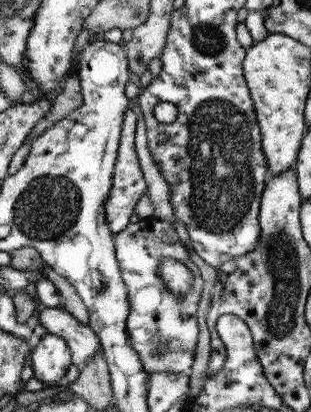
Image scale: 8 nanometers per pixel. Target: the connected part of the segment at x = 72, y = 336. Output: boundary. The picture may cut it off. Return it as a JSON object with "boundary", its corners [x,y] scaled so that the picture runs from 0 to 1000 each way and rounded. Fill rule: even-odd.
{"boundary":[[[135,745],[113,772],[151,799],[151,808],[190,813],[212,825],[232,847],[235,883],[257,896],[328,845],[305,803],[199,748]]]}

